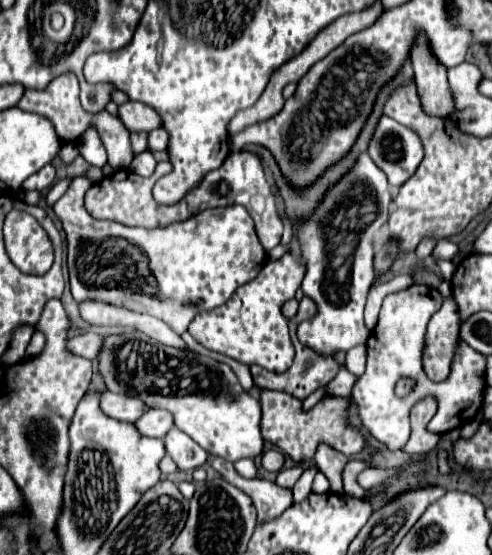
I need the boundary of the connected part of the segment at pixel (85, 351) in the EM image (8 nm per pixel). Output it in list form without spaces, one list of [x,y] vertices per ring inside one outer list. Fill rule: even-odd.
[[[92,330],[78,334],[74,338],[68,338],[68,342],[66,342],[66,350],[70,354],[76,354],[76,356],[82,356],[82,358],[88,358],[88,360],[96,360],[100,346],[102,346],[102,336],[94,334]]]

